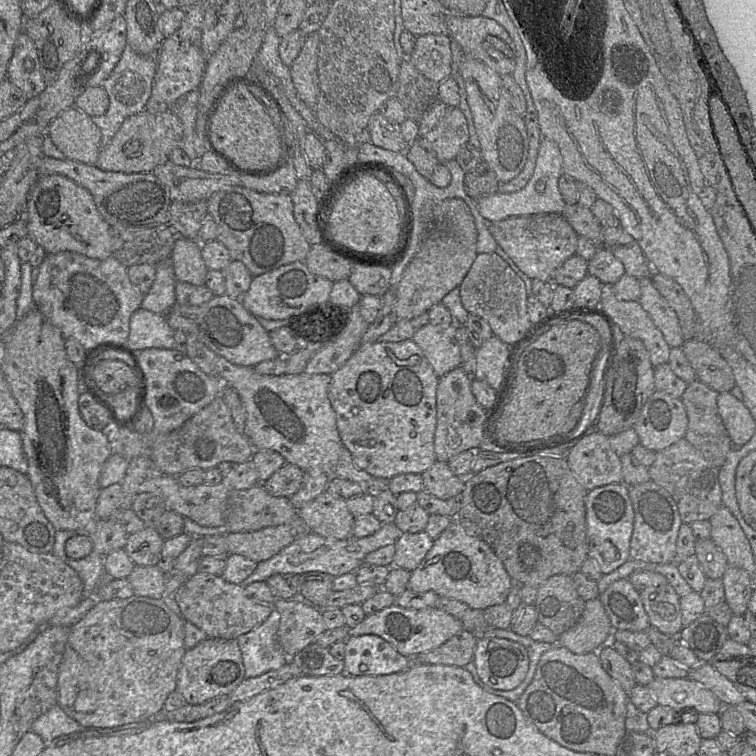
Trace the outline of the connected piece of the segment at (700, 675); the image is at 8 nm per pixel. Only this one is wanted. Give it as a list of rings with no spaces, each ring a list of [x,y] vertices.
[[[700,663],[689,671],[689,678],[710,690],[724,706],[735,707],[745,701],[745,697],[734,684],[718,672],[711,663]]]

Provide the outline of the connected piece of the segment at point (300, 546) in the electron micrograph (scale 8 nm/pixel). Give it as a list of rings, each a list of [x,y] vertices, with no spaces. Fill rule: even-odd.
[[[383,524],[374,534],[357,538],[352,536],[345,540],[325,538],[314,533],[299,535],[295,540],[272,558],[257,563],[255,571],[248,576],[241,586],[244,588],[254,582],[266,581],[275,574],[302,575],[309,572],[321,572],[338,577],[347,573],[355,572],[362,564],[365,557],[384,546],[394,545],[403,532],[394,524]]]

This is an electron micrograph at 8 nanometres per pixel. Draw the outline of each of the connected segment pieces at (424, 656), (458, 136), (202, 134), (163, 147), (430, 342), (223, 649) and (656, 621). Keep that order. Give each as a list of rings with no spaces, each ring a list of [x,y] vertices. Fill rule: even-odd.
[[[462,629],[436,649],[419,654],[416,663],[464,667],[473,661],[477,638]]]
[[[458,107],[450,108],[439,124],[420,137],[429,144],[438,162],[445,164],[454,160],[463,146],[468,143],[466,118]]]
[[[247,26],[234,29],[219,49],[208,58],[206,70],[200,86],[198,114],[196,118],[195,149],[198,156],[203,156],[208,151],[208,140],[206,135],[206,122],[211,104],[221,86],[227,79],[233,76],[248,74],[255,57],[262,45],[265,31],[250,29]]]
[[[144,110],[141,113],[125,119],[110,143],[101,149],[95,166],[101,170],[111,172],[153,172],[157,166],[162,165],[169,160],[169,155],[174,148],[181,147],[182,139],[183,127],[181,121],[172,110],[160,114],[150,114]]]
[[[428,323],[412,338],[439,378],[461,366],[456,326],[463,325],[439,326]]]
[[[208,637],[187,650],[177,674],[176,691],[187,704],[200,705],[218,696],[229,695],[245,679],[245,667],[236,640]]]
[[[655,572],[632,573],[629,582],[638,592],[650,625],[670,637],[677,637],[683,628],[680,596],[665,576]]]

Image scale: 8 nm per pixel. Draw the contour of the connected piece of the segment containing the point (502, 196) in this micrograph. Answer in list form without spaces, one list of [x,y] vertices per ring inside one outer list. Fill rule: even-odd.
[[[542,138],[535,168],[527,184],[516,192],[495,193],[477,201],[478,212],[490,223],[507,218],[541,213],[563,214],[566,207],[559,189],[558,179],[563,173],[562,156],[559,147],[550,139]]]

